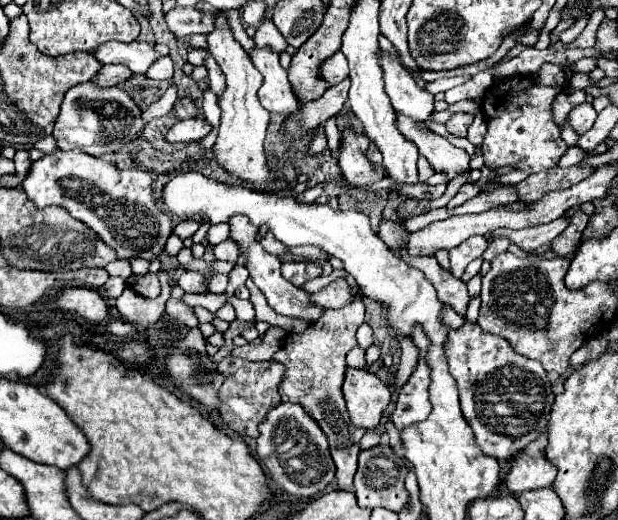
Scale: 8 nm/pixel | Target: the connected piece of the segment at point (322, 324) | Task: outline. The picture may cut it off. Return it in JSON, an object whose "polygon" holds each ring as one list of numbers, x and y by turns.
{"polygon":[[357,296,352,302,339,309,325,310,321,318,301,334,287,336,281,350,273,354,273,360,285,366,285,374,279,384,281,402,301,404,305,412,321,426,327,434,329,450,337,466,337,484,341,490,351,490,353,476,357,470,359,442,367,430,351,424,345,400,341,394,341,384,345,378,345,354,357,346,355,332,364,323,365,306,363,297]]}

